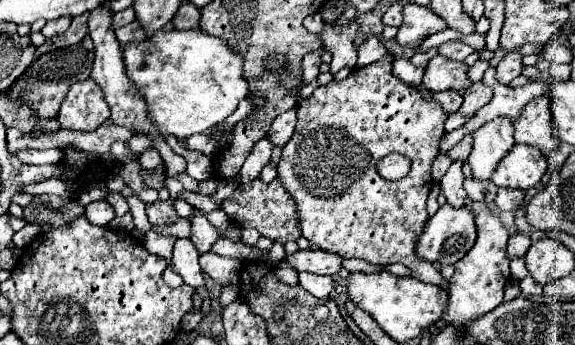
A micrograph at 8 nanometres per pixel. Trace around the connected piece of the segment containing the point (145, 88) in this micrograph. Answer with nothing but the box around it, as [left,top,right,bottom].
[123,29,249,139]

